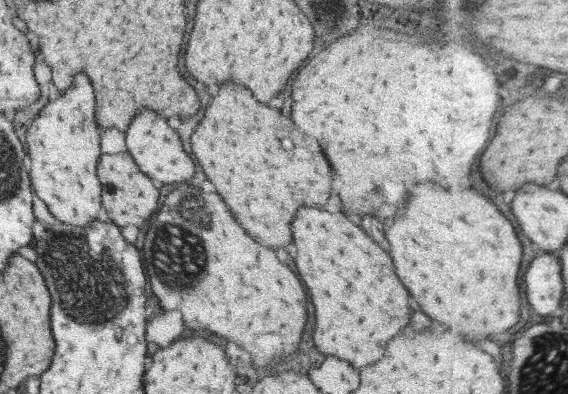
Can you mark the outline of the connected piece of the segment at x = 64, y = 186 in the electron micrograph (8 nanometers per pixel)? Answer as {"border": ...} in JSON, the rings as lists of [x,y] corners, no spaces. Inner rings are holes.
{"border":[[[85,74],[75,76],[71,88],[57,100],[51,100],[45,110],[33,120],[27,130],[27,154],[31,158],[32,190],[43,200],[51,214],[71,226],[89,226],[99,216],[102,206],[102,184],[97,180],[95,166],[99,160],[99,128],[95,124],[95,92]]]}

